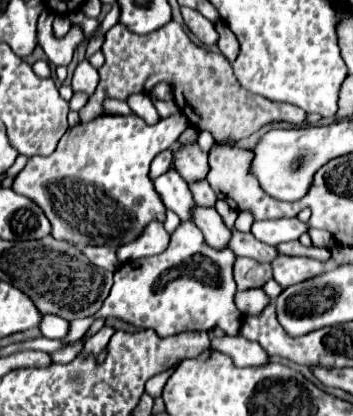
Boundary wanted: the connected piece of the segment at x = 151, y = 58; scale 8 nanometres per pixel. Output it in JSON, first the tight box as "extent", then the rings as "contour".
{"extent":[79,20,305,142],"contour":[[[175,20],[145,36],[133,34],[125,26],[115,24],[107,32],[103,54],[105,64],[99,68],[101,82],[89,102],[79,110],[81,122],[89,122],[103,114],[101,104],[105,96],[126,101],[131,94],[149,92],[157,82],[167,82],[173,88],[173,96],[181,112],[199,130],[209,130],[215,142],[223,142],[227,138],[247,138],[273,120],[285,120],[295,126],[305,124],[305,112],[301,108],[283,102],[271,102],[259,94],[247,92],[233,76],[233,68],[227,58],[223,54],[215,54],[201,46],[195,46],[181,24],[177,24]]]}

